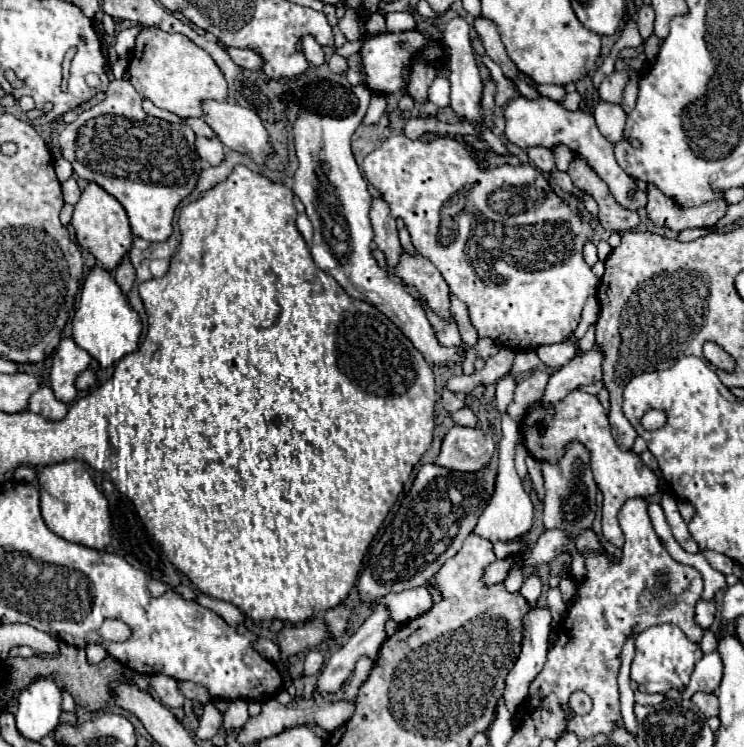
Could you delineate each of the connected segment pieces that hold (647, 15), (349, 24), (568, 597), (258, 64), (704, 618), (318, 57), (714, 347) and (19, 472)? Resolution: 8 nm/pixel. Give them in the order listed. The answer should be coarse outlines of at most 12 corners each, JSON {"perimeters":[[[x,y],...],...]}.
{"perimeters":[[[652,6],[638,10],[636,24],[646,40],[654,30]],[[344,4],[344,16],[338,28],[346,40],[360,40],[364,20],[354,8]],[[562,576],[558,588],[564,600],[572,602],[576,586],[568,576]],[[228,48],[230,58],[248,70],[262,68],[254,50]],[[716,600],[696,604],[696,622],[712,628],[716,618]],[[304,36],[304,56],[314,66],[324,62],[324,50],[312,36]],[[706,342],[704,356],[716,368],[728,370],[728,356],[718,344]],[[19,466],[14,472],[16,482],[30,483],[36,471],[28,466]]]}

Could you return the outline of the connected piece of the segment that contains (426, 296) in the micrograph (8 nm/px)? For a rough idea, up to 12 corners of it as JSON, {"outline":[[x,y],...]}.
{"outline":[[402,252],[396,274],[448,318],[448,284],[424,256]]}

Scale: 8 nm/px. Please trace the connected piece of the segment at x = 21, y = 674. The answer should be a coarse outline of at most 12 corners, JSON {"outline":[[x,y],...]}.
{"outline":[[60,644],[60,656],[6,658],[22,690],[54,680],[86,712],[112,700],[126,682],[122,664],[88,664],[84,648]]}

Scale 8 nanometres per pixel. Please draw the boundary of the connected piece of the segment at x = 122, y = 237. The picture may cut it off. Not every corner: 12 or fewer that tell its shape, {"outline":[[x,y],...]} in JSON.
{"outline":[[88,182],[72,226],[82,248],[114,270],[132,248],[126,210]]}

